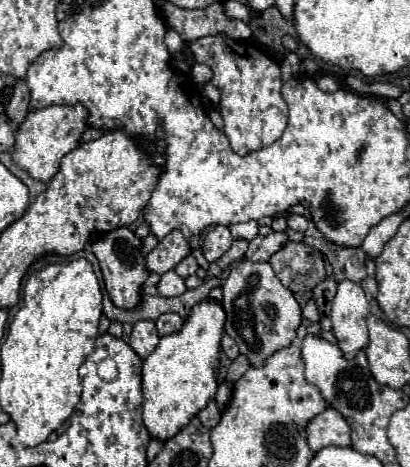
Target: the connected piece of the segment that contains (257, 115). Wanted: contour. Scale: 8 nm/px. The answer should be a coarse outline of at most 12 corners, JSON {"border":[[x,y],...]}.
{"border":[[222,34],[192,42],[214,70],[232,150],[282,136],[280,66]]}

